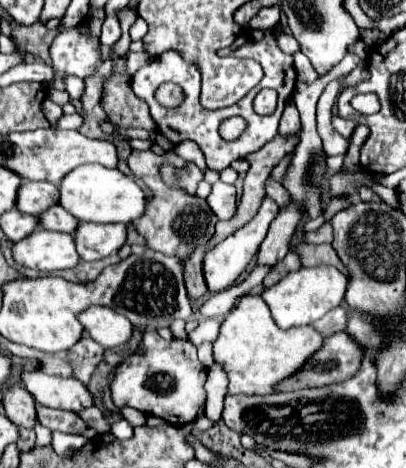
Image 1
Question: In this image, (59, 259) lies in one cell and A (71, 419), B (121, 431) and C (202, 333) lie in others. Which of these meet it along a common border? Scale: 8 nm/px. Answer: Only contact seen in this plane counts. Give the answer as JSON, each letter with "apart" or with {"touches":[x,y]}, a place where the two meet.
{"A":"apart","B":"apart","C":"apart"}

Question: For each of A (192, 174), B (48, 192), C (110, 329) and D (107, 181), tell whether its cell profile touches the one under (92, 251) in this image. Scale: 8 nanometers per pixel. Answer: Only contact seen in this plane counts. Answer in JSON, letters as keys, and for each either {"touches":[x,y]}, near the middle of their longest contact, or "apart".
{"A":"apart","B":"apart","C":"apart","D":{"touches":[103,222]}}

